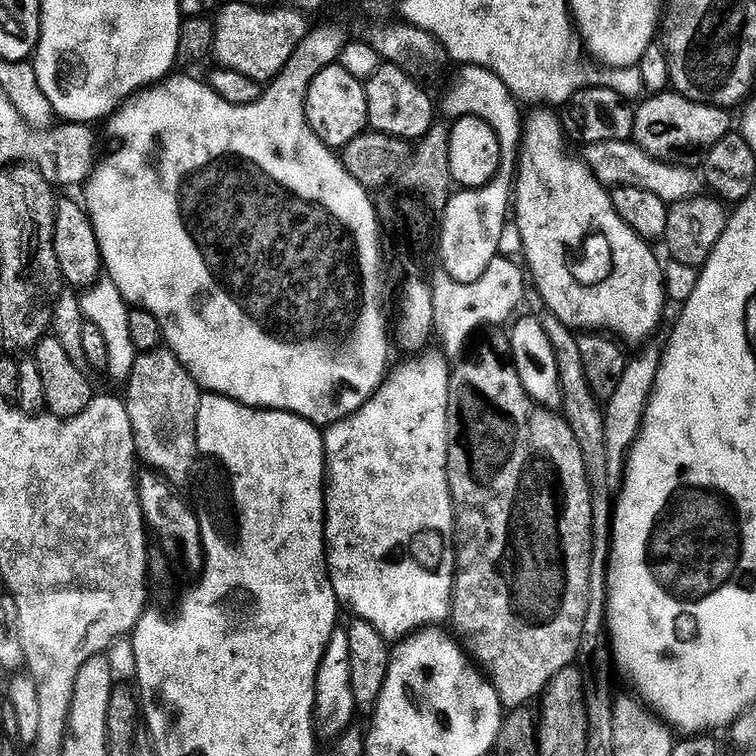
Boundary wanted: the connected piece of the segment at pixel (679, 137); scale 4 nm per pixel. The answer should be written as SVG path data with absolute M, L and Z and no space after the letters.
M675 90L657 92L647 97L634 112L632 140L656 160L675 165L699 165L722 138L734 128L734 116L729 109L716 108L713 104L699 104L688 100Z

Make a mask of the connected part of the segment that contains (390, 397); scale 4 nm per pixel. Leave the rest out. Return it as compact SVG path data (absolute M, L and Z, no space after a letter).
M429 354L417 355L415 358L409 359L409 364L404 364L401 368L393 367L387 373L387 377L380 385L380 389L374 393L370 399L366 400L358 409L355 409L349 415L347 420L339 420L337 424L327 425L323 429L324 433L324 462L326 465L326 559L328 562L328 577L332 580L332 589L336 595L337 601L341 605L346 606L353 613L353 617L365 620L376 628L378 634L383 636L388 642L399 642L405 636L411 636L423 629L433 626L443 625L443 620L447 621L452 614L452 588L456 584L456 510L452 502L452 491L448 485L448 382L450 373L445 363L445 357L437 354L437 356L428 356Z

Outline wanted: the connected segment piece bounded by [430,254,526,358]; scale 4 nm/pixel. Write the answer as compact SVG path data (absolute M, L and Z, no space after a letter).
M504 254L496 256L490 262L490 266L487 266L486 272L477 281L472 281L469 284L452 280L443 270L437 271L436 277L431 277L434 336L437 341L440 339L445 357L462 355L464 347L471 342L475 332L480 332L483 328L496 328L499 324L506 323L505 325L507 325L517 315L515 312L525 303L525 269L519 263L516 265L514 261L507 260L505 256Z

